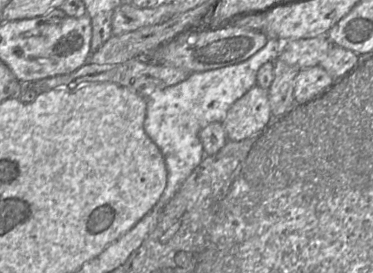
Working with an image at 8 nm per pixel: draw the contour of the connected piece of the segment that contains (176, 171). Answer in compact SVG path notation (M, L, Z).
M269 38L262 49L243 62L217 69L193 72L184 81L163 89L157 89L149 96L145 97L146 115L144 119L144 131L160 149L167 169L166 187L159 200L153 206L153 210L159 211L165 207L170 199L176 194L183 181L193 172L204 158L205 153L199 139L200 130L210 123L222 123L224 121L230 106L256 84L259 68L266 62L275 61L278 58L281 53L282 43L283 41L276 38Z

